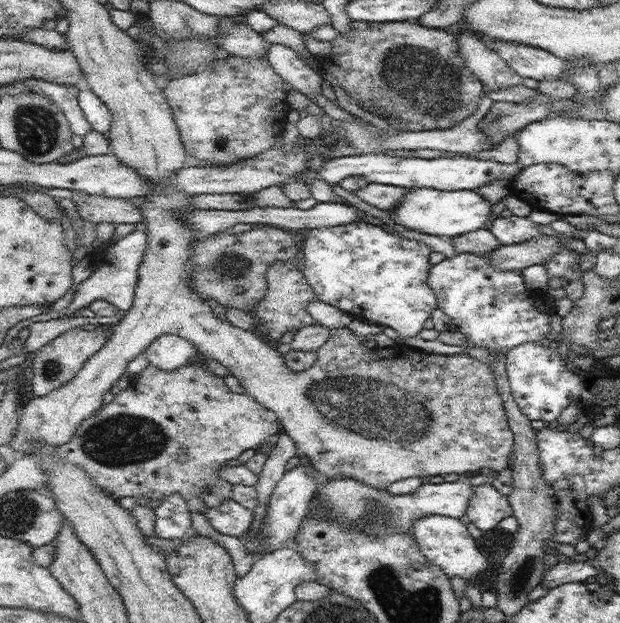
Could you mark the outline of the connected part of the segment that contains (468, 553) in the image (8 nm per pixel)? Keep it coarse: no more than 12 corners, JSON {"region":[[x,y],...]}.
{"region":[[441,514],[415,520],[413,536],[447,578],[475,578],[487,560],[467,526]]}

